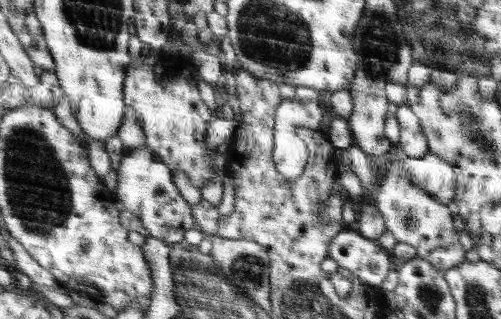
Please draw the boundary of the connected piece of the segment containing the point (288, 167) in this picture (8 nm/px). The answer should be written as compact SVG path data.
M284 99L278 104L274 115L274 135L272 160L280 175L286 179L296 179L302 177L304 168L309 159L309 149L307 143L296 133L296 127L308 127L324 132L323 127L323 107L321 100L290 100Z

